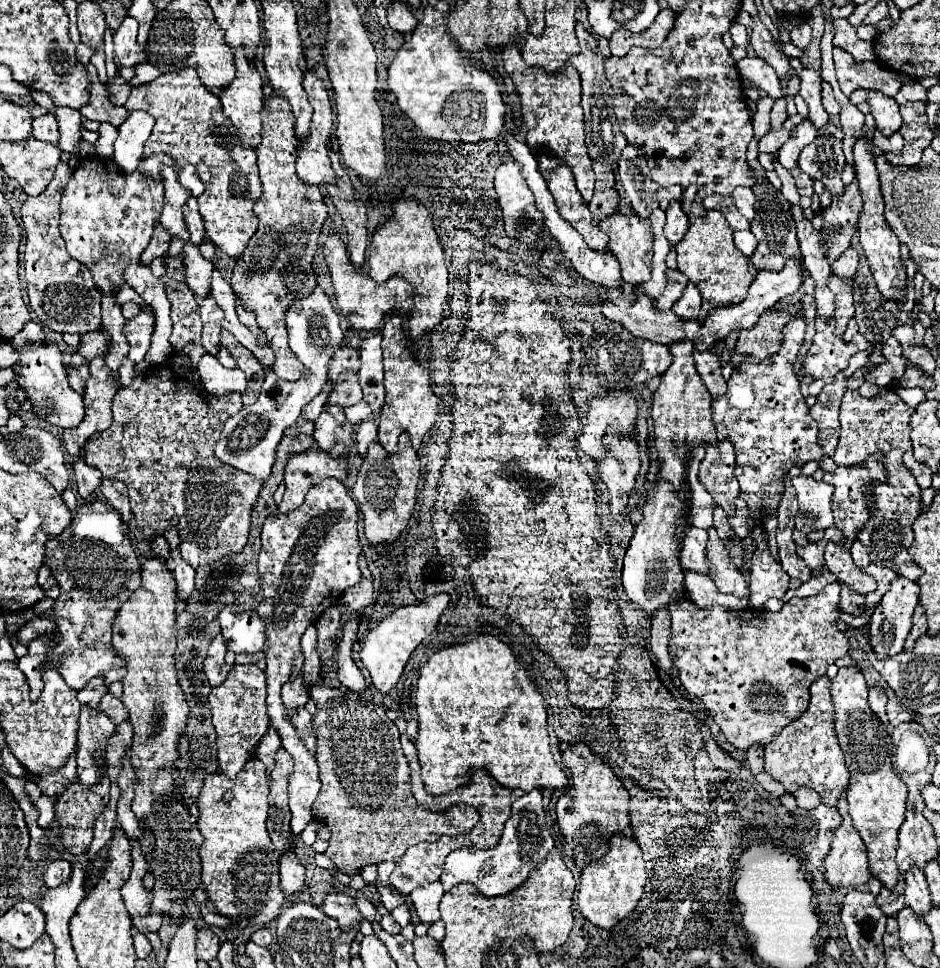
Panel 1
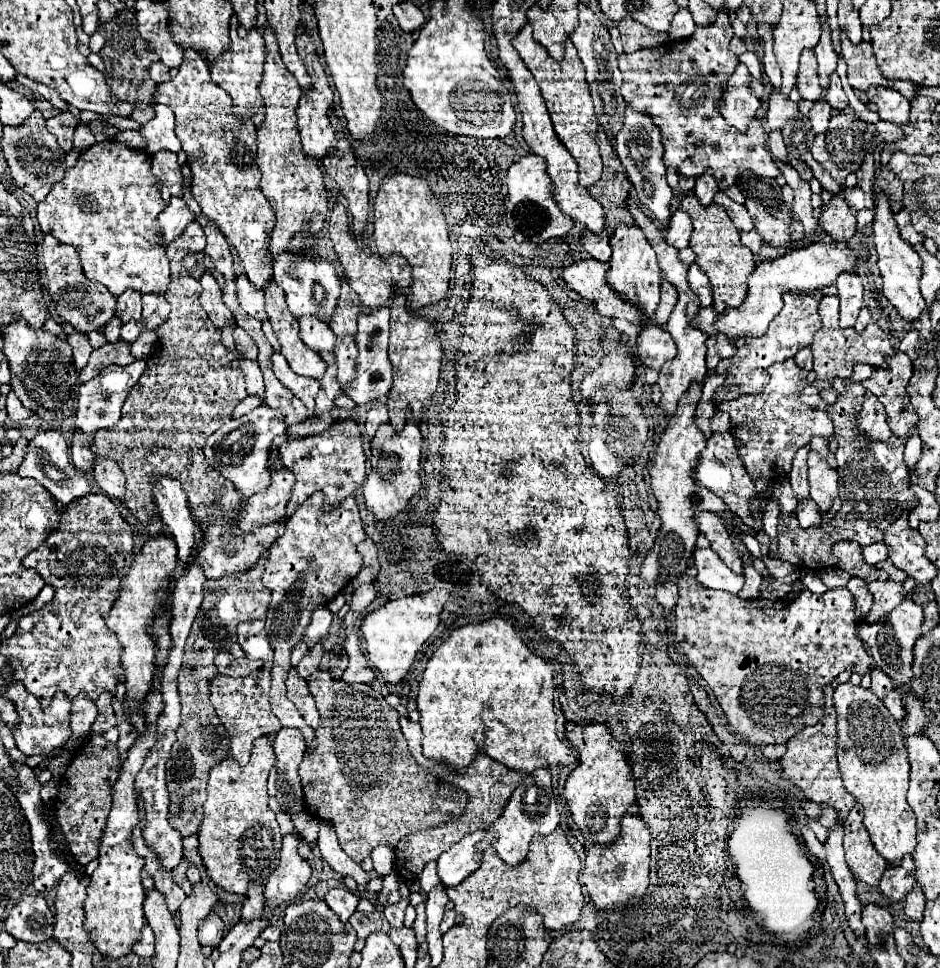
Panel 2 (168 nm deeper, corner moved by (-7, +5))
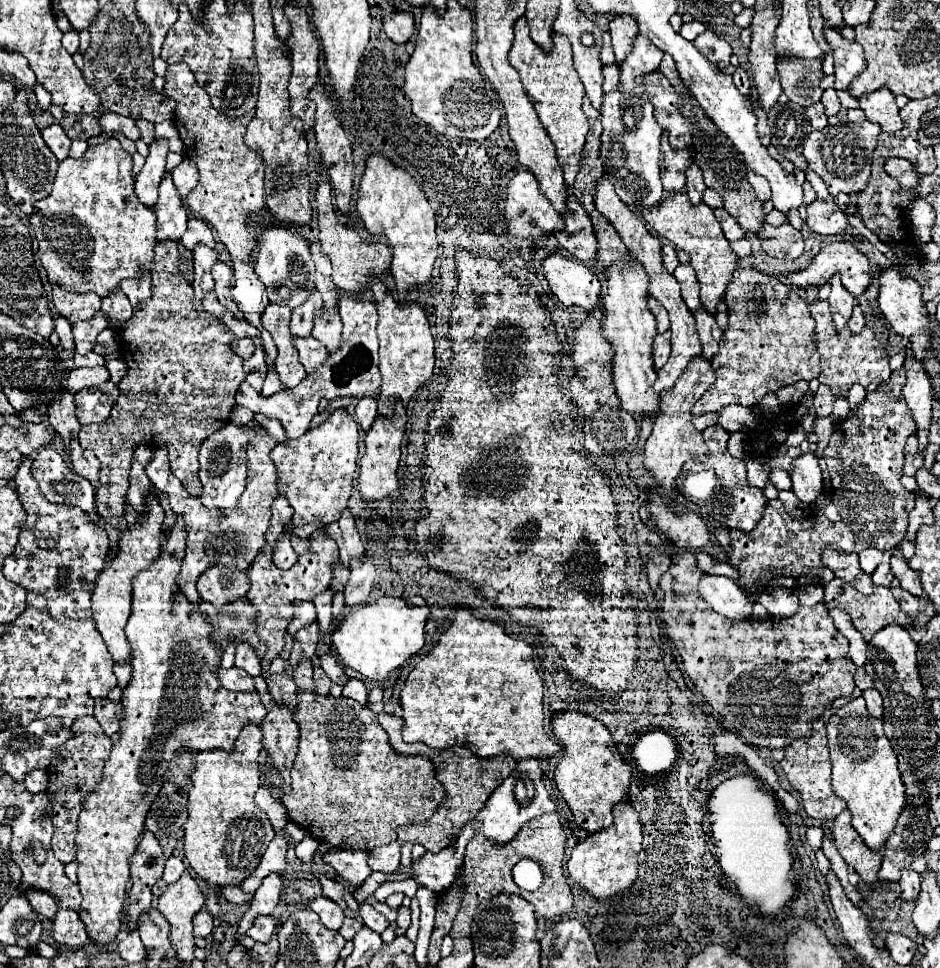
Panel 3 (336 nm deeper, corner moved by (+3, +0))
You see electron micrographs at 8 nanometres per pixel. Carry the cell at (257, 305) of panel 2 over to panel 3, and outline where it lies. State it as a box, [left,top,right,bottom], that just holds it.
[213,261,241,319]

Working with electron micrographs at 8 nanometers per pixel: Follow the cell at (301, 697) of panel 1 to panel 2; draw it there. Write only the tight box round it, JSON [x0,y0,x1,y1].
[297,648,323,680]

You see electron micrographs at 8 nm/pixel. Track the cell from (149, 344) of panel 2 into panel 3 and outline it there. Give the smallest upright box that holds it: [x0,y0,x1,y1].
[101,291,133,331]

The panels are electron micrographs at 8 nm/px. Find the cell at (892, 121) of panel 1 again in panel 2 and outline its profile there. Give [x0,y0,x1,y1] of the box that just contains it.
[867,86,909,126]

